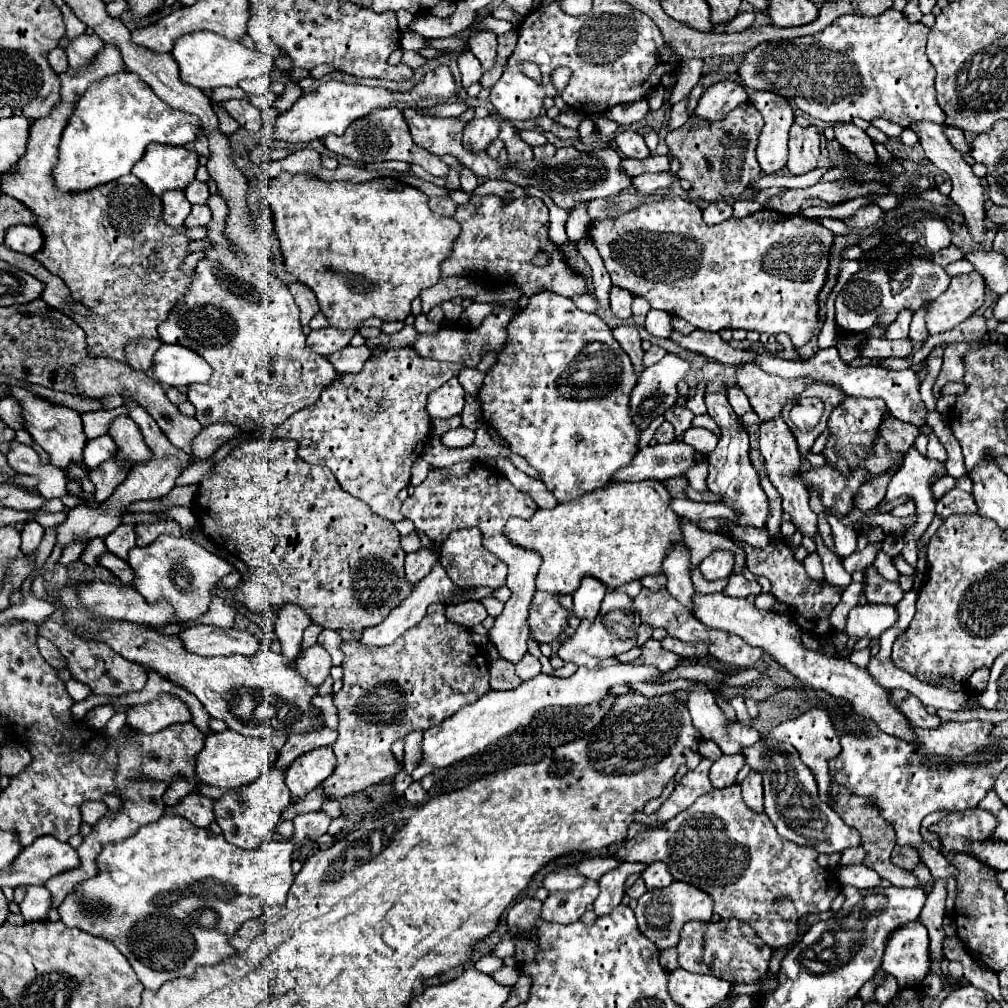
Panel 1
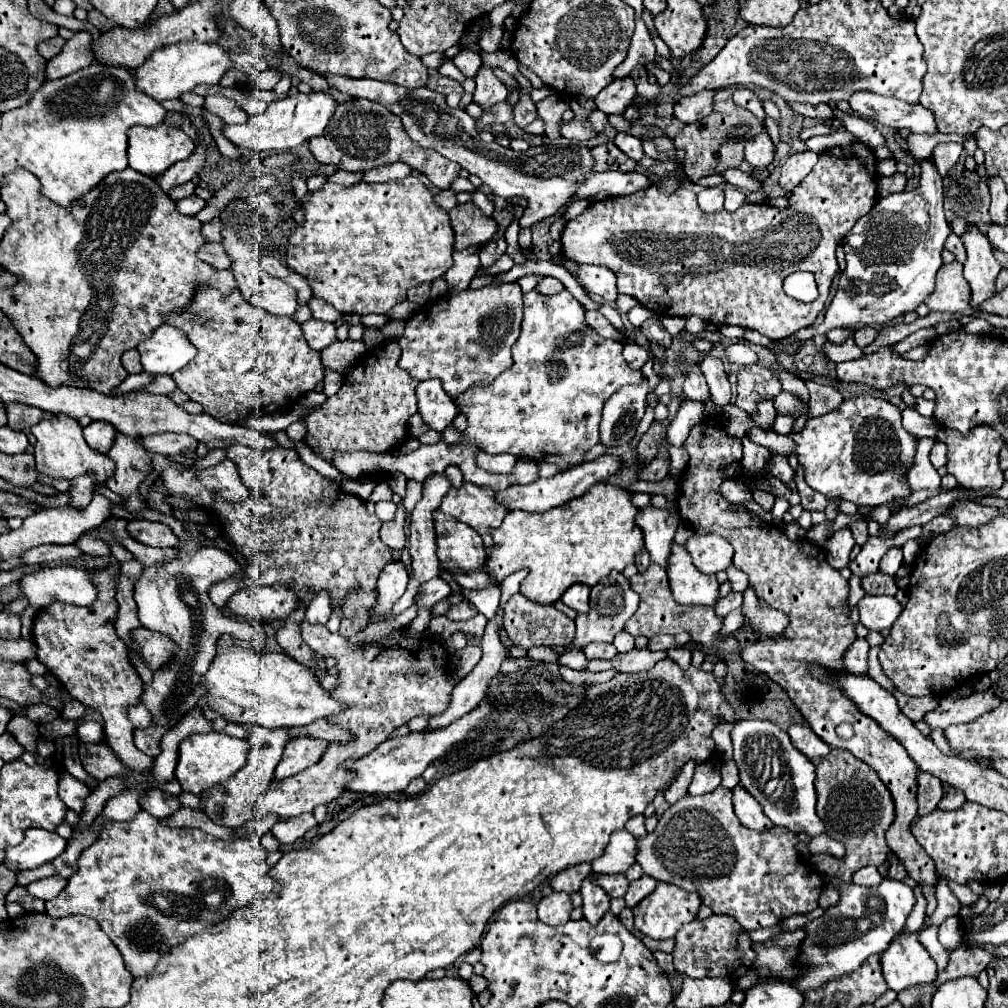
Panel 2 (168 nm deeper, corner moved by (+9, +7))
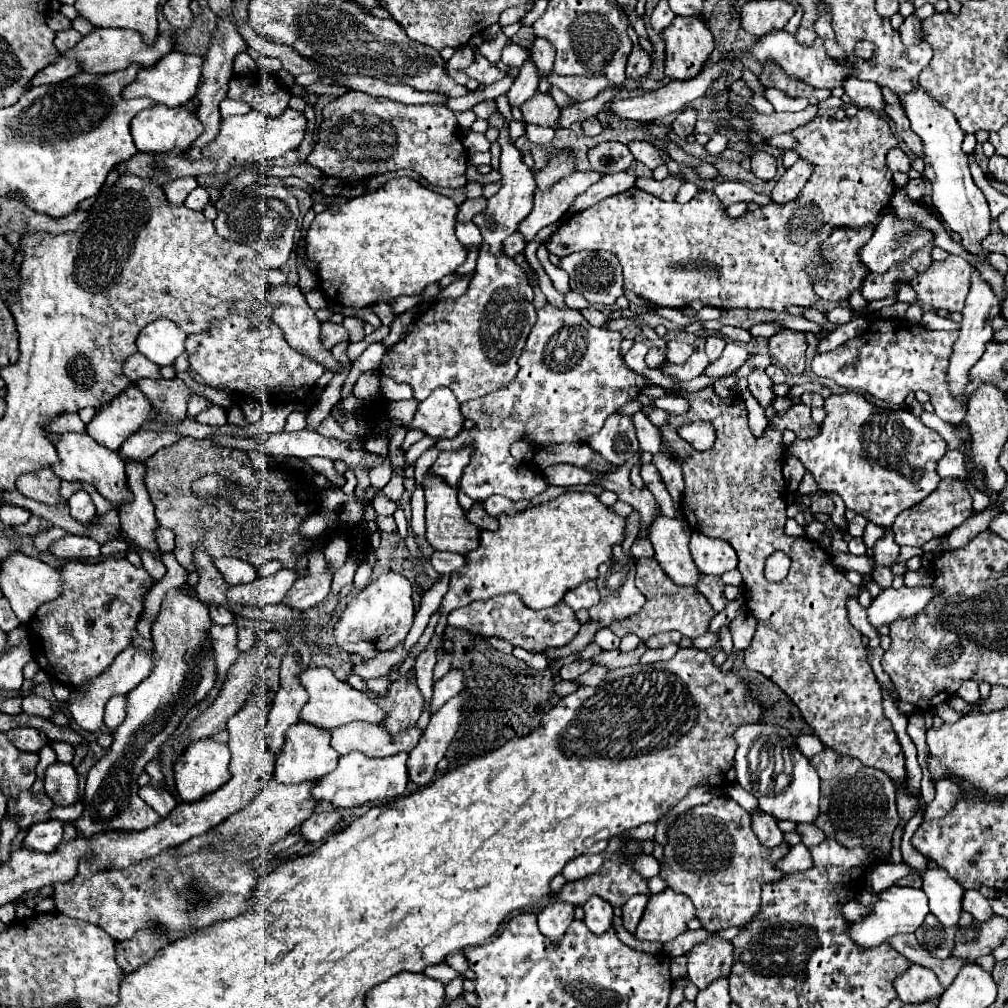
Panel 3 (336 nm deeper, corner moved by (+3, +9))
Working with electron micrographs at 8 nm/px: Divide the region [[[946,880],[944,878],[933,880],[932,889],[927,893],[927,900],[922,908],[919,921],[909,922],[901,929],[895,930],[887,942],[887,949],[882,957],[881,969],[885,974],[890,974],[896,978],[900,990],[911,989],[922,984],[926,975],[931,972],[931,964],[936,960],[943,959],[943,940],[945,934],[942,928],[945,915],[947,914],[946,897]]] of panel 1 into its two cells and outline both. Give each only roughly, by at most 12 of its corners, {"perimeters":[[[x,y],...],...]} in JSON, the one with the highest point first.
{"perimeters":[[[933,880],[919,921],[929,932],[932,962],[943,959],[948,894]],[[920,921],[895,930],[881,969],[900,990],[931,972],[930,937]]]}

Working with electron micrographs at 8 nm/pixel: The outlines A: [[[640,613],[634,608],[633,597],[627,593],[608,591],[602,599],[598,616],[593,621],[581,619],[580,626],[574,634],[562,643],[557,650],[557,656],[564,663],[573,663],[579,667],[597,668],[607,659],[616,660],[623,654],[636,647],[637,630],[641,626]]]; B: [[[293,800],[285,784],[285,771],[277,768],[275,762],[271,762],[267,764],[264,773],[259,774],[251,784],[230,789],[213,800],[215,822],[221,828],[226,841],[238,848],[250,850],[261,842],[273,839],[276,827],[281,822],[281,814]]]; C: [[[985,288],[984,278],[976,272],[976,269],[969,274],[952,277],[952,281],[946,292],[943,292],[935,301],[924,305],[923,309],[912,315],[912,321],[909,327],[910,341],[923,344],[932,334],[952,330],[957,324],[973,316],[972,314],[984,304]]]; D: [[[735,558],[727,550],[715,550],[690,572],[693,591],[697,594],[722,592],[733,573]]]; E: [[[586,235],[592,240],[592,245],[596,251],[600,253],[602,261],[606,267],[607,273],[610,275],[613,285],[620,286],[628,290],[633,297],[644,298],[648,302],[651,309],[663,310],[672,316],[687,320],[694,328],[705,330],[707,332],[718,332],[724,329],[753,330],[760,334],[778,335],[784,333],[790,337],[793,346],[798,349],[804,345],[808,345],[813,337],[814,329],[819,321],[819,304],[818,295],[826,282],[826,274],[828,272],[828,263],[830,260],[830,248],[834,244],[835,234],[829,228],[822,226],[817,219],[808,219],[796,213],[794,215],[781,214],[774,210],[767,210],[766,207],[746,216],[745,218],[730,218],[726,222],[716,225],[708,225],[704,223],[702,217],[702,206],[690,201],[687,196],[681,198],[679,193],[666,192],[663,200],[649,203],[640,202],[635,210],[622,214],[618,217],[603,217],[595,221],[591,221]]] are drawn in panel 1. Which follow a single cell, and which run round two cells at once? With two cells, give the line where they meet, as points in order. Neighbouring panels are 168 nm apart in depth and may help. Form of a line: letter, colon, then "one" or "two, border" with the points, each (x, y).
A: one
B: one
C: two, border (931, 303), (926, 310), (924, 318), (925, 327), (931, 334)
D: two, border (699, 567), (700, 573), (707, 579), (728, 578)
E: one

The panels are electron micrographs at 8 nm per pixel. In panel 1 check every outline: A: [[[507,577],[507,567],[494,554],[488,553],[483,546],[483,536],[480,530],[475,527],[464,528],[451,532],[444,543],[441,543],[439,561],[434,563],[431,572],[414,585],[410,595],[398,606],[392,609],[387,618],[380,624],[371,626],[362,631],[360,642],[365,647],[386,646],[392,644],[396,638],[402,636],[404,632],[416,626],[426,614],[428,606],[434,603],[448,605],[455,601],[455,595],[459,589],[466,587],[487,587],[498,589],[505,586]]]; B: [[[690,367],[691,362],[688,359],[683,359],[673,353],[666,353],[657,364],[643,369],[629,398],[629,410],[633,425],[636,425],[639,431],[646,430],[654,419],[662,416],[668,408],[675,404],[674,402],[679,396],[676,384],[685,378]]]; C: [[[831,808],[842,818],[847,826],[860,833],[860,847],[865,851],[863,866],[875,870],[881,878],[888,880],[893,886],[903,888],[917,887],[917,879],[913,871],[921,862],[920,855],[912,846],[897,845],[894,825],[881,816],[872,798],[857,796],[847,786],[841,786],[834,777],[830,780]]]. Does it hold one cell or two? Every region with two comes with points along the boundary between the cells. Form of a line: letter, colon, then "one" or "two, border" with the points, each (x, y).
A: two, border (439, 561), (447, 576), (459, 588)
B: one
C: two, border (896, 844), (890, 852), (890, 859), (896, 865), (912, 871)

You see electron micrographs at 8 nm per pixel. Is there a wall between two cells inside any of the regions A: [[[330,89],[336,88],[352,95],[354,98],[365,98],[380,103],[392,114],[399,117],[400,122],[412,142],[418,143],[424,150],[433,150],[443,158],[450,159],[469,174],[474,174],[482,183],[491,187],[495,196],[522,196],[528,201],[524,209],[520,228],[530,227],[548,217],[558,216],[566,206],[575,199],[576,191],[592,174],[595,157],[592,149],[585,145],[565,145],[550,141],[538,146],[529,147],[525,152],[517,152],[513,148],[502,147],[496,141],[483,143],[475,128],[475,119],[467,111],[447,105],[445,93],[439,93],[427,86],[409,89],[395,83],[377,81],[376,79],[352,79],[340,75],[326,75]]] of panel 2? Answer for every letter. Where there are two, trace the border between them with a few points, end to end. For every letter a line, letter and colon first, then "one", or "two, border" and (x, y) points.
A: one

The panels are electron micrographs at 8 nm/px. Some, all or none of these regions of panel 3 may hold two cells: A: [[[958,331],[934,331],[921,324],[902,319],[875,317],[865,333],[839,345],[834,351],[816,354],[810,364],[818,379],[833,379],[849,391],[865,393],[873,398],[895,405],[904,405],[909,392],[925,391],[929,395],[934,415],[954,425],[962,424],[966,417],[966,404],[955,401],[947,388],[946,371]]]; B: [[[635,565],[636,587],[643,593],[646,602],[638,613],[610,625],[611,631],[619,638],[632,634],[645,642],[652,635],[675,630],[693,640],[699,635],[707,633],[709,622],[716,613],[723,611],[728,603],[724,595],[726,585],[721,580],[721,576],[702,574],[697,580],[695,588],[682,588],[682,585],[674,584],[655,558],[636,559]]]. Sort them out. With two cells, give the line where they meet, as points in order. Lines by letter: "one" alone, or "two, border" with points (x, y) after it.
A: one
B: two, border (695, 588), (707, 599), (710, 606), (716, 612)

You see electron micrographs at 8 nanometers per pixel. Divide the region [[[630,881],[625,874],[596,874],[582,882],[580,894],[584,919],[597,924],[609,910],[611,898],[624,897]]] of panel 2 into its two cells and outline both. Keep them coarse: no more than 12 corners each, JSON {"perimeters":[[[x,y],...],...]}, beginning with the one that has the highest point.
{"perimeters":[[[625,874],[593,878],[612,898],[624,897],[630,885]],[[586,877],[580,887],[584,919],[597,924],[611,898]]]}

